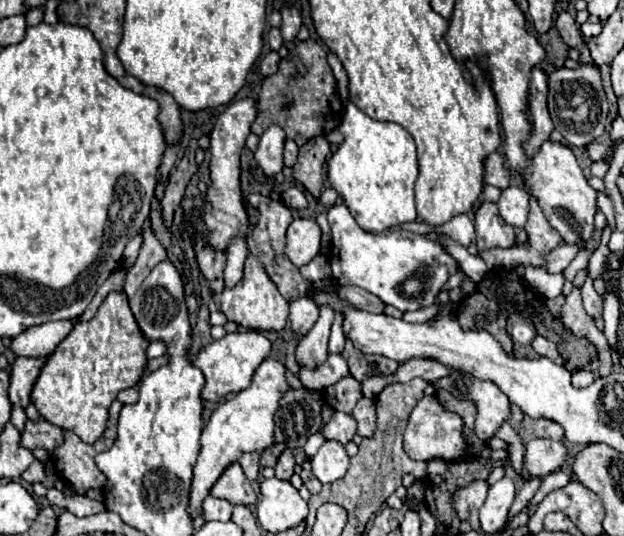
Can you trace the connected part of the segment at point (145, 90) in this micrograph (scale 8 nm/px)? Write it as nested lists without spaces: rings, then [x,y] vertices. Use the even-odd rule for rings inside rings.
[[[136,78],[134,80],[118,80],[124,88],[132,90],[132,92],[138,92],[138,94],[144,94],[144,96],[150,96],[154,98],[158,104],[160,104],[160,126],[162,126],[162,132],[164,132],[164,138],[168,144],[176,144],[182,140],[182,134],[184,134],[184,124],[182,124],[182,118],[180,118],[180,106],[176,104],[176,100],[160,90],[160,88],[148,88],[148,86],[142,86]]]

